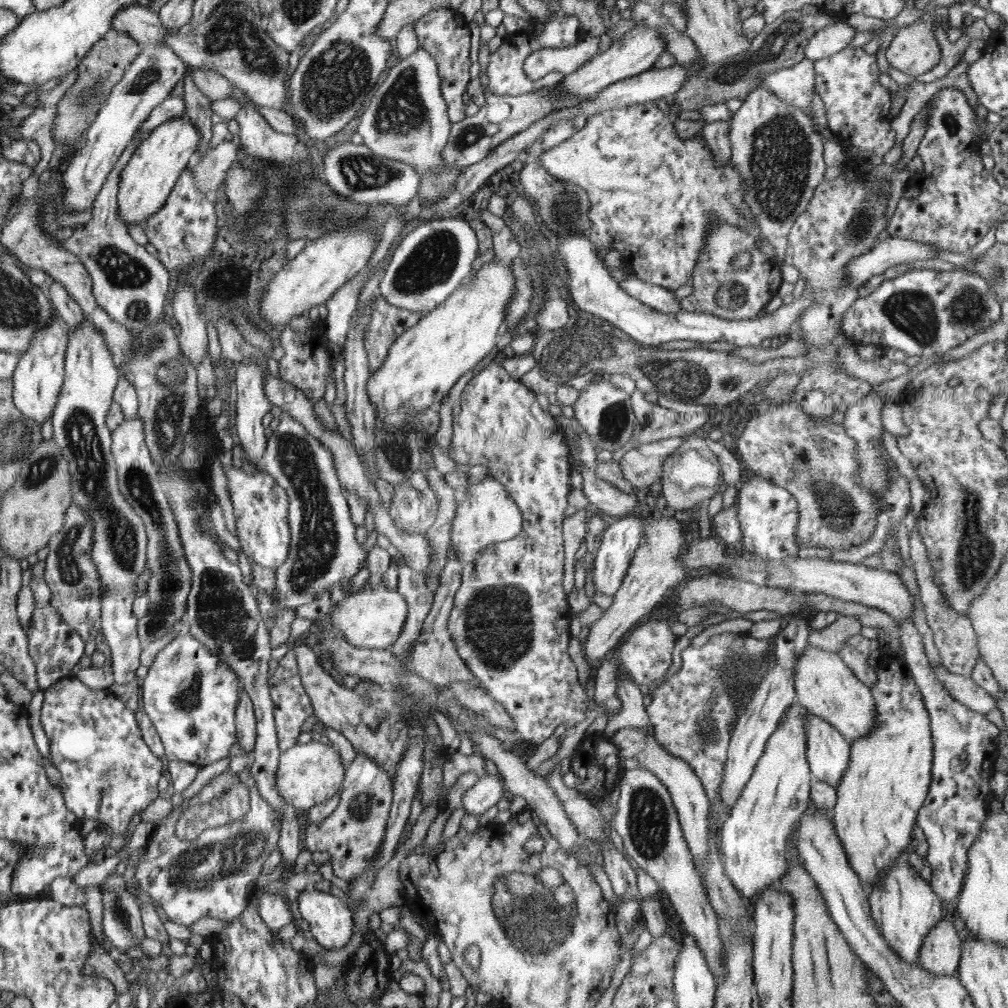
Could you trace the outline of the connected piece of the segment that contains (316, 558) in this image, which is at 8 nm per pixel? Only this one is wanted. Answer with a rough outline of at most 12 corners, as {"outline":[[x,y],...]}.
{"outline":[[286,412],[259,468],[288,494],[282,606],[356,576],[367,554],[330,450]]}

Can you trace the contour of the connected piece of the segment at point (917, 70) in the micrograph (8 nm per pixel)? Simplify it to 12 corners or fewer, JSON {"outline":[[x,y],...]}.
{"outline":[[928,17],[899,28],[886,50],[890,66],[915,77],[941,49]]}

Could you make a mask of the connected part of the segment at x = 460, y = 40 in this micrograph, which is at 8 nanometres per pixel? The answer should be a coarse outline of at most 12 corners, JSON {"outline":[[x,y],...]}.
{"outline":[[457,9],[415,21],[417,42],[437,62],[449,119],[466,118],[468,22]]}

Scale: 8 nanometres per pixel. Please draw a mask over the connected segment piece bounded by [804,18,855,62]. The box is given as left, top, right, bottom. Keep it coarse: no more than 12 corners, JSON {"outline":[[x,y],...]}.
{"outline":[[846,18],[810,38],[804,57],[816,62],[850,45],[855,28]]}

